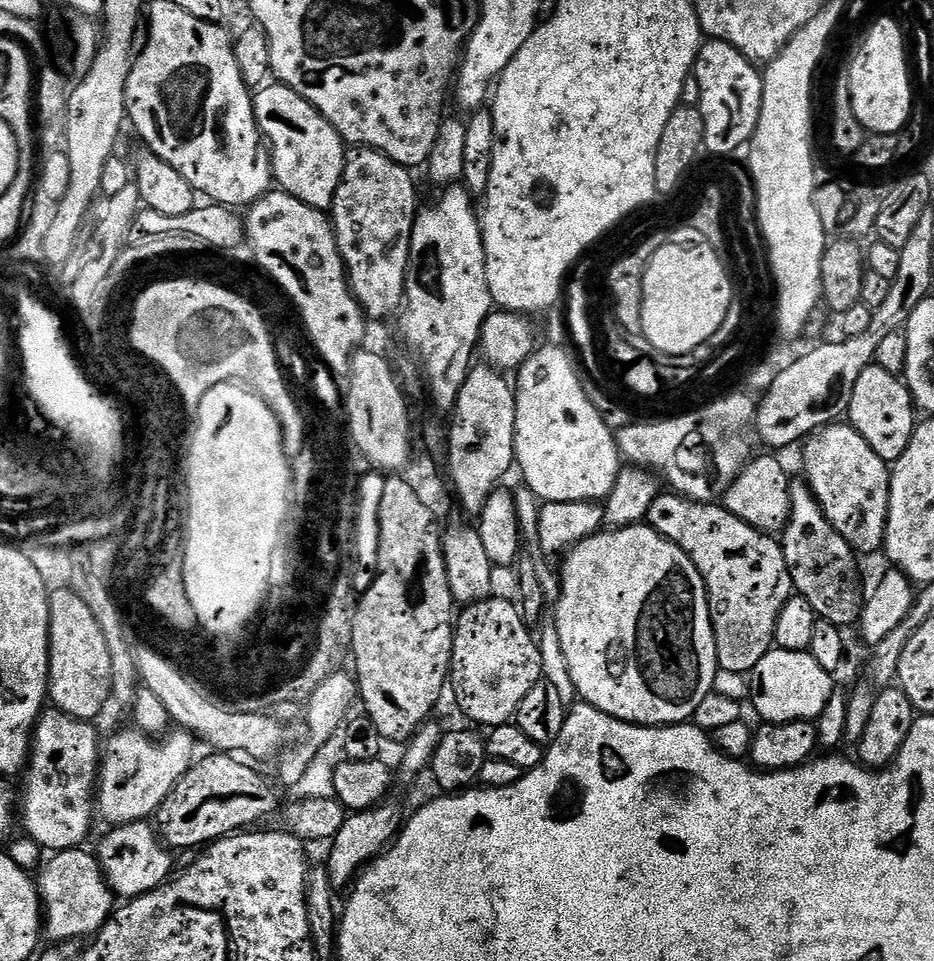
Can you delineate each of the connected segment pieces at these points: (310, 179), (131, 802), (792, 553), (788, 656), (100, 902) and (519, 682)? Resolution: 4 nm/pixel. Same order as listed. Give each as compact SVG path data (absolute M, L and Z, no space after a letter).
M279 82L261 87L255 93L252 105L260 135L270 149L275 183L294 198L306 202L306 206L331 209L338 182L344 173L346 151L346 145L334 126L330 126L324 115L310 102L306 102L306 98Z
M124 730L113 731L116 733L103 741L98 777L98 812L112 826L148 820L194 763L194 737L187 730L176 730L173 736L168 734L161 740L139 730L120 731Z
M793 483L790 502L792 509L782 533L782 543L792 587L799 596L806 598L806 602L810 602L810 606L814 606L819 619L834 622L842 630L847 629L847 624L855 625L859 621L862 601L866 596L866 592L860 589L857 553L852 551L846 538L830 526L807 483Z
M773 647L750 673L750 701L761 721L789 724L795 720L815 721L822 714L834 687L833 673L822 670L809 652Z
M83 847L69 848L67 852L53 855L52 861L39 869L38 887L44 910L44 932L52 942L76 942L81 939L79 936L95 937L115 909L116 896L104 877L104 871L100 869L99 859L93 853L91 856L84 851Z
M493 594L486 600L467 605L455 621L450 688L456 691L461 710L474 723L485 724L488 730L509 723L522 698L526 698L543 677L537 637L522 620L519 607L513 601L512 604L499 594Z

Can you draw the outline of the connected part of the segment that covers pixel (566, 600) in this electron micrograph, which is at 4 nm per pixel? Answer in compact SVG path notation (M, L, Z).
M647 523L632 524L628 528L614 528L595 532L582 542L569 548L563 557L564 569L559 569L561 582L561 600L554 607L558 636L561 638L562 653L566 656L570 678L576 687L579 699L585 704L592 704L598 710L610 714L615 720L625 720L627 724L641 726L667 726L682 724L693 719L692 716L704 704L708 695L713 695L715 678L718 671L716 663L716 639L710 618L708 591L702 574L694 562L677 544L670 542L662 534L655 532Z

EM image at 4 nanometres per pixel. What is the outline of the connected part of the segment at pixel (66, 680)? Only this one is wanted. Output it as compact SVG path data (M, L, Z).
M70 586L51 593L50 634L48 635L48 695L51 703L75 720L95 721L103 713L106 698L112 693L110 653L103 638L102 628L79 594Z

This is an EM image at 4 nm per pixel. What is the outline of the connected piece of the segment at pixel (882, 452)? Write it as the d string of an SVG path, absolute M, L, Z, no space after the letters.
M875 363L862 370L858 382L854 382L854 394L846 416L858 434L870 442L870 450L874 450L878 458L889 462L906 454L906 446L910 446L910 438L918 423L918 409L907 383L897 373L882 370L882 366Z

